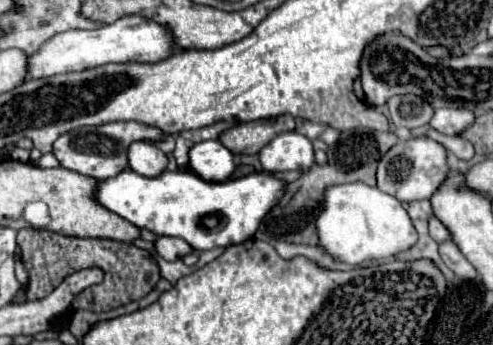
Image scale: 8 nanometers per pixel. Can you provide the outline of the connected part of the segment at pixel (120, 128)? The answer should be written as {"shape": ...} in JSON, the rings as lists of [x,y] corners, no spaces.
{"shape":[[[110,122],[110,124],[102,124],[102,126],[88,126],[84,128],[86,132],[68,132],[64,136],[60,136],[54,142],[54,154],[60,160],[60,164],[68,170],[86,174],[86,176],[94,176],[98,180],[102,178],[114,178],[114,174],[118,174],[118,170],[126,170],[128,168],[128,146],[130,142],[162,142],[164,140],[164,132],[154,128],[154,126],[146,126],[142,122]]]}

